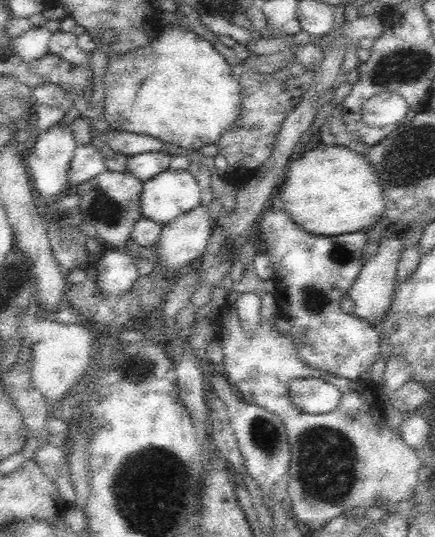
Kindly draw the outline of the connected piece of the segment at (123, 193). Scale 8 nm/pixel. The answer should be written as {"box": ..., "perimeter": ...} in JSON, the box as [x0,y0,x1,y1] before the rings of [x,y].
{"box":[76,169,143,250],"perimeter":[[[107,169],[100,175],[80,183],[76,188],[76,195],[80,197],[80,209],[84,221],[88,221],[104,243],[114,245],[116,250],[126,250],[131,240],[131,233],[137,221],[142,218],[139,211],[140,193],[143,191],[143,182],[127,172],[111,172]]]}

